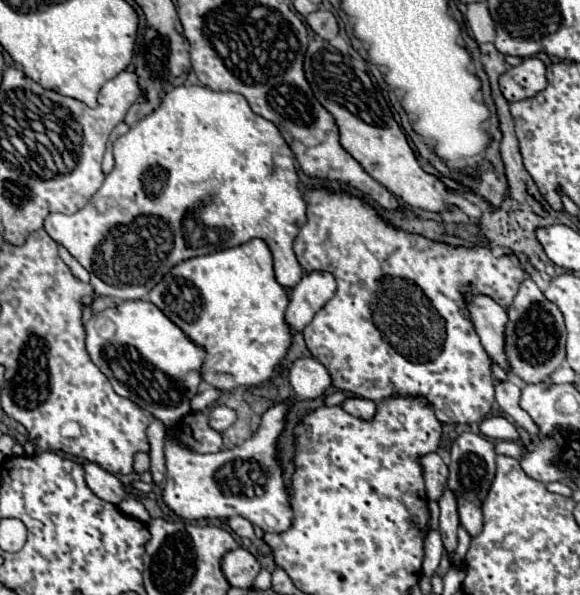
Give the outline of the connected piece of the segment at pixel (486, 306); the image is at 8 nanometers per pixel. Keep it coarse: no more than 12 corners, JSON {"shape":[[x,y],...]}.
{"shape":[[468,294],[468,310],[488,356],[510,370],[504,354],[508,314],[492,298]]}

